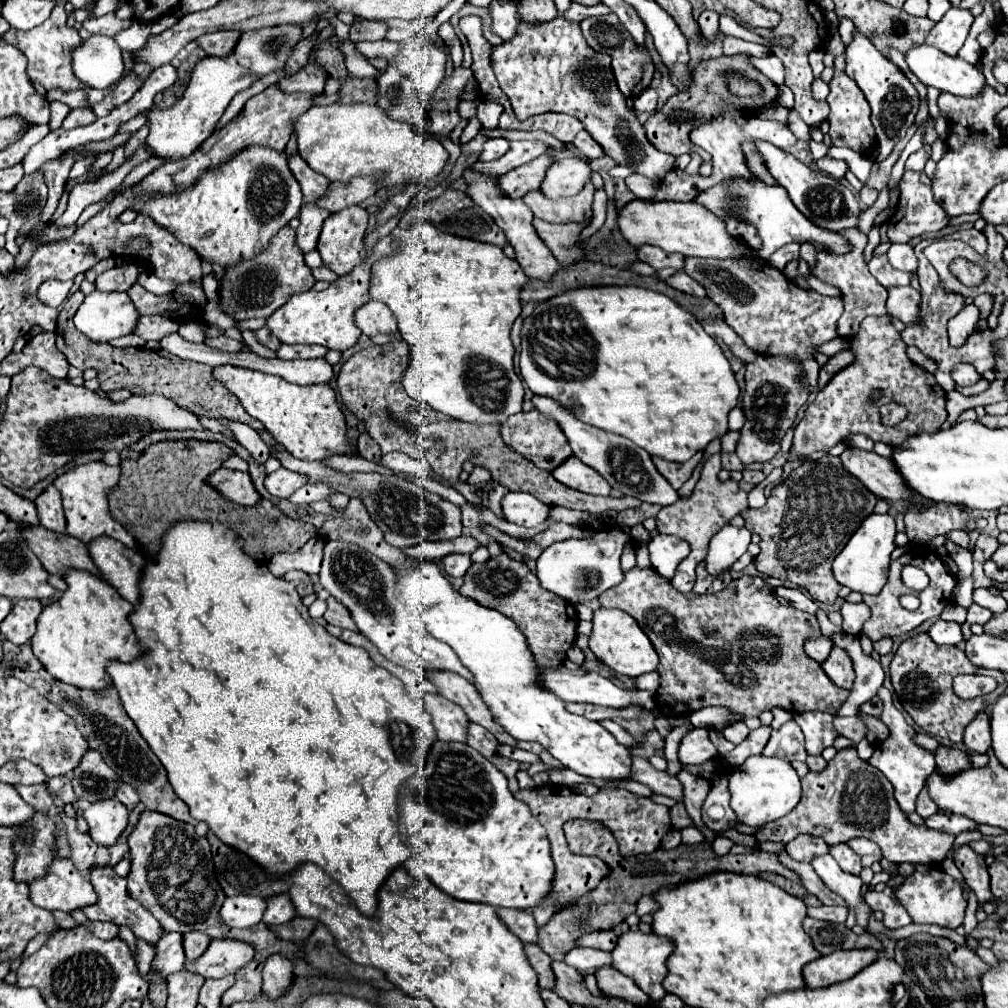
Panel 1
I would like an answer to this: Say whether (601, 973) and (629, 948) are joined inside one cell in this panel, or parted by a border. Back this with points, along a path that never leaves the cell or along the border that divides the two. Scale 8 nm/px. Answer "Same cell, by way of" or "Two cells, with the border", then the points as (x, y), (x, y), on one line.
Two cells, with the border (611, 964), (620, 973), (632, 979), (646, 993), (647, 1005)

